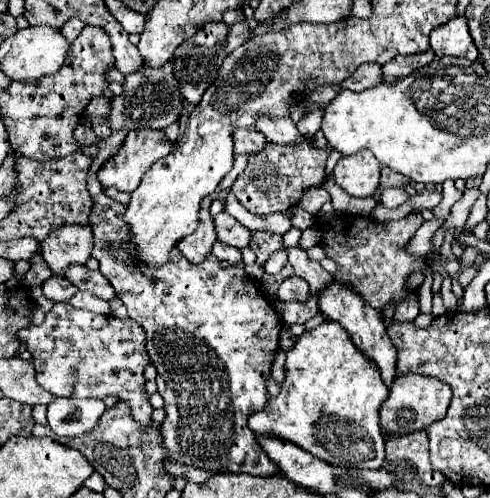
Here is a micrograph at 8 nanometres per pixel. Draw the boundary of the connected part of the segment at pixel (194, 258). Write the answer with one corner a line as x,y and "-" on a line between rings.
200,210
198,228
192,234
188,234
188,238
182,238
178,242
178,250
190,262
200,264
212,252
212,244
214,242
216,242
216,230
214,230
212,216
208,214
208,210

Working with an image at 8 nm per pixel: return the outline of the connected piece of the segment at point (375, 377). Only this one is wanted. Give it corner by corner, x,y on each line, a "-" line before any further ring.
324,322
310,332
304,332
296,344
286,352
284,382
280,394
268,400
264,410
256,410
248,416
248,428
254,434
272,434
288,440
312,456
342,468
382,468
384,464
384,436
378,422
378,410
388,400
390,388
380,378
376,364
356,350
352,338
336,322

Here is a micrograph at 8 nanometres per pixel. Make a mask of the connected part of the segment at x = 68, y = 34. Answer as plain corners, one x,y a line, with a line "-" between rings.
72,18
70,22
66,22
64,26
62,26
62,34
64,34
64,38
68,38
68,42
74,42
76,40
76,36
82,32
82,28
84,28
86,24
82,22
82,20
78,20
78,18

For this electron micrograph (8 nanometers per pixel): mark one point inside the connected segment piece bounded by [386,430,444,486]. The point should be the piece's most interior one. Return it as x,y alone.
413,448

